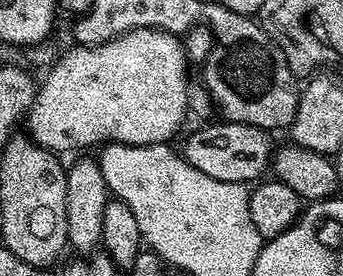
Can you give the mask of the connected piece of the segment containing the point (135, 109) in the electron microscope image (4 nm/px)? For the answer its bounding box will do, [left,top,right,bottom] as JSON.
[26,26,190,152]

